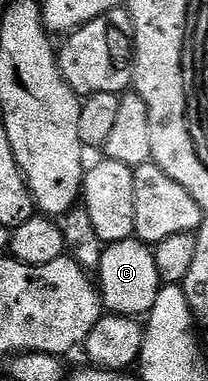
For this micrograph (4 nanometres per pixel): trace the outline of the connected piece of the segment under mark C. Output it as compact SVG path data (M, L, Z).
M135 237L107 245L97 270L97 284L107 313L136 319L150 313L161 288L154 248Z

